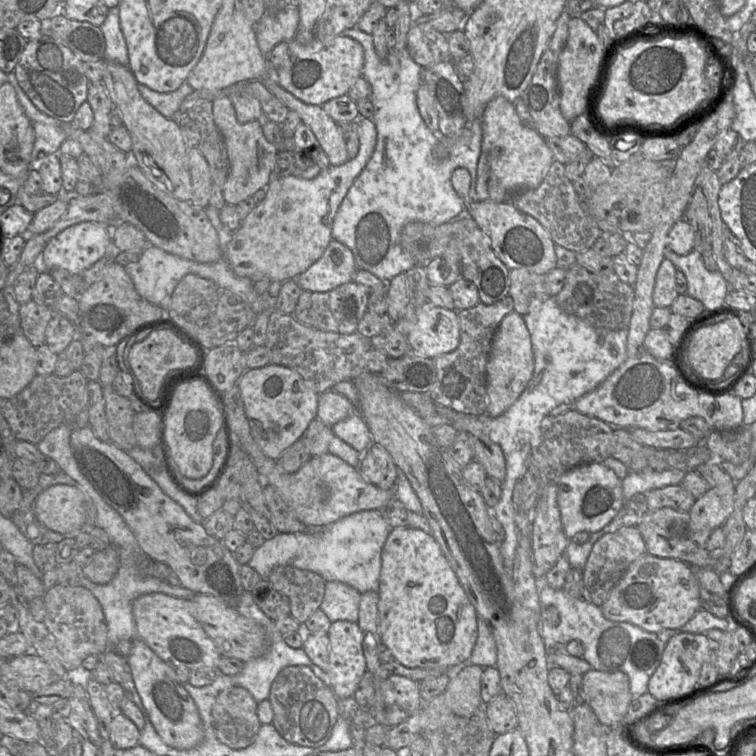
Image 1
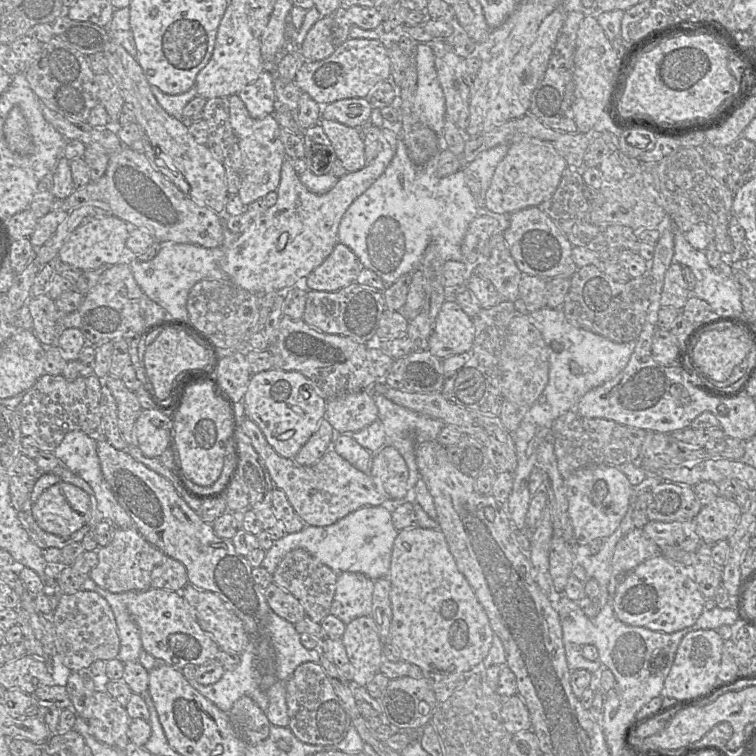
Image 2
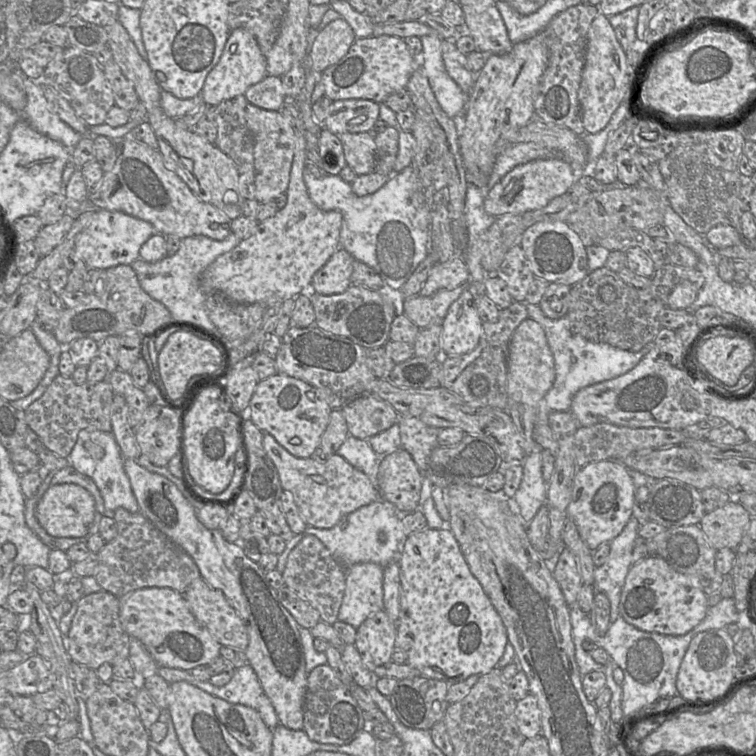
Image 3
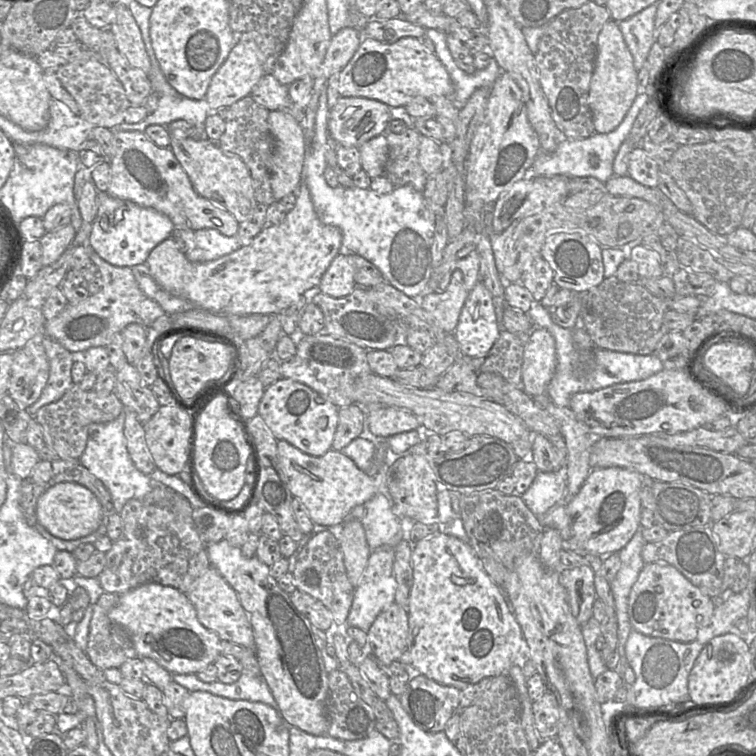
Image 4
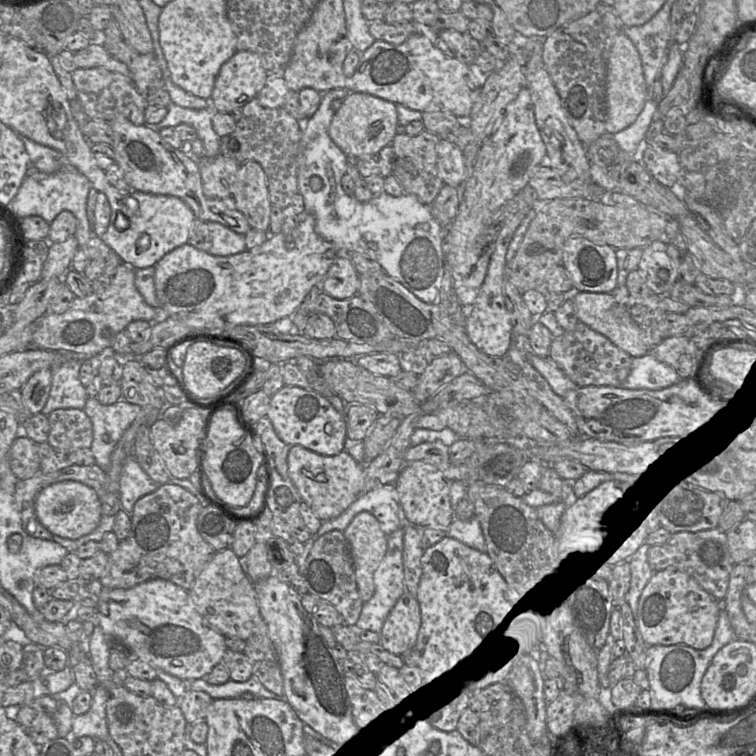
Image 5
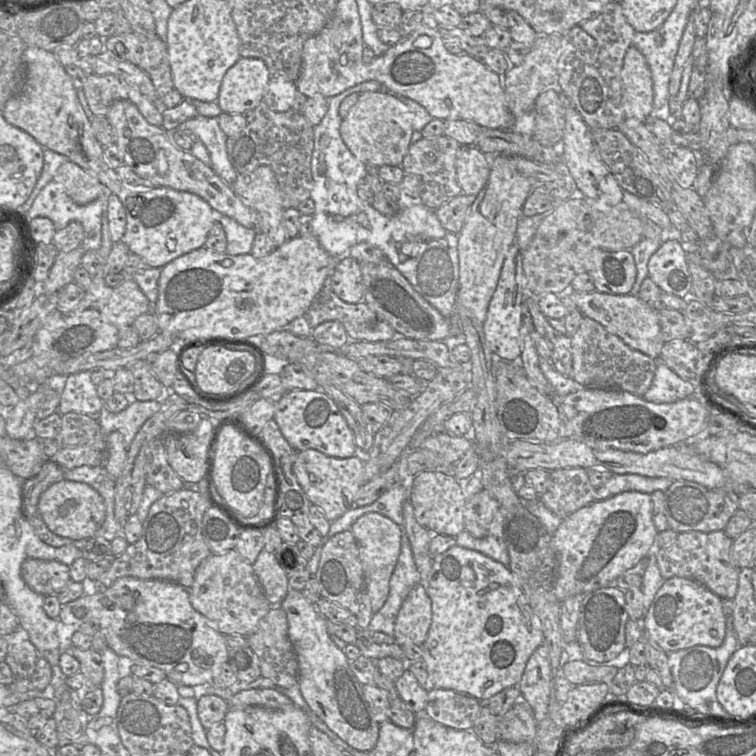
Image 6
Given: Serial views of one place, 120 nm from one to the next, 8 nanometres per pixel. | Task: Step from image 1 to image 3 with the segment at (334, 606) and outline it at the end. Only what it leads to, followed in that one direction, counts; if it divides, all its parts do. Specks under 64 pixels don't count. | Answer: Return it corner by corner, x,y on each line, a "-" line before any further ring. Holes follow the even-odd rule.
371,562
346,568
339,621
357,629
370,615
383,610
383,573
384,567

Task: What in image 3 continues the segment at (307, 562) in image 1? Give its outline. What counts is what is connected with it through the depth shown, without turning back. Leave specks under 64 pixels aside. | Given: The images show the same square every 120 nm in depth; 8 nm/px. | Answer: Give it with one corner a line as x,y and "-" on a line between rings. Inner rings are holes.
378,500
366,506
355,510
345,516
339,523
330,529
320,529
312,526
307,526
304,534
294,535
286,542
284,551
279,555
276,570
280,573
284,571
287,557
291,550
303,539
305,535
316,536
329,550
331,555
344,567
350,567
358,563
375,563
382,567
388,566
391,562
399,560
399,555
402,550
402,544
405,540
405,535
402,527
402,522
398,518
398,513
408,513
398,510
394,505
386,500

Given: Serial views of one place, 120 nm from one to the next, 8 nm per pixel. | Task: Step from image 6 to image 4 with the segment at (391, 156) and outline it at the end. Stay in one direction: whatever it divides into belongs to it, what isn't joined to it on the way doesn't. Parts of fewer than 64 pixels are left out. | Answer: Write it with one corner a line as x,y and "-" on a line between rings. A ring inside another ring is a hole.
340,97
330,109
328,132
344,147
358,148
386,131
390,106
365,97

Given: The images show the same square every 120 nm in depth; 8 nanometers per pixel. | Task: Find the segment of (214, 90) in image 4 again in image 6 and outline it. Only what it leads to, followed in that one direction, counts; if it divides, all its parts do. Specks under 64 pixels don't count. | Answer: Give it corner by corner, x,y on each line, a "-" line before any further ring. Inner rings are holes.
240,57
222,79
217,104
222,112
245,115
263,101
271,77
262,59

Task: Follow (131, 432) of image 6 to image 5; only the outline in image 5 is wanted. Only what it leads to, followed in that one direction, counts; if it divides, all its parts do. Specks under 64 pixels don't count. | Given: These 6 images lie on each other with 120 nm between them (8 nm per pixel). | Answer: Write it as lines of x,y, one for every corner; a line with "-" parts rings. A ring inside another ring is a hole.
88,397
84,411
92,423
93,441
90,449
95,465
107,471
116,444
142,408
122,398
114,404
103,405
95,397

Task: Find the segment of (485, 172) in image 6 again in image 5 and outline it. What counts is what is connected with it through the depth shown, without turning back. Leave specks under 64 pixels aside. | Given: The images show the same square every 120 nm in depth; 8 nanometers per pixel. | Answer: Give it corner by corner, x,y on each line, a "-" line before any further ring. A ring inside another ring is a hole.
440,140
436,151
439,177
447,185
459,187
467,179
463,150
451,142

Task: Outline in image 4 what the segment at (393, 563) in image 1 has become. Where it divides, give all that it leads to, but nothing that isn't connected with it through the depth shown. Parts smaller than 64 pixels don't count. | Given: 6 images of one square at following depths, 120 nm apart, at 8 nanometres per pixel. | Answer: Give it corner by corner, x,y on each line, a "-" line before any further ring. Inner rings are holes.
439,532
413,545
411,561
413,583
407,606
407,650
412,666
437,683
459,690
483,678
506,674
522,645
521,627
505,594
486,573
473,548
457,537

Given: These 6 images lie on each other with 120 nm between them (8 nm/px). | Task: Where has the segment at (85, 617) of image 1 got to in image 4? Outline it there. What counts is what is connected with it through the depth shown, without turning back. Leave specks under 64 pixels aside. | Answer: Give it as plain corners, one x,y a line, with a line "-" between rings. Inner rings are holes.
104,592
93,605
85,653
101,670
119,668
125,661
137,656
126,630
108,617
118,598
117,594

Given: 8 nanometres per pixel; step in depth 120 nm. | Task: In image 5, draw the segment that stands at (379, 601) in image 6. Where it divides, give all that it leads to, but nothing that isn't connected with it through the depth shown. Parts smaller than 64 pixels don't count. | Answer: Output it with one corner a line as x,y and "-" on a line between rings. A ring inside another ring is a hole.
367,511
355,515
343,533
349,544
357,588
366,602
375,591
373,575
387,551
387,535

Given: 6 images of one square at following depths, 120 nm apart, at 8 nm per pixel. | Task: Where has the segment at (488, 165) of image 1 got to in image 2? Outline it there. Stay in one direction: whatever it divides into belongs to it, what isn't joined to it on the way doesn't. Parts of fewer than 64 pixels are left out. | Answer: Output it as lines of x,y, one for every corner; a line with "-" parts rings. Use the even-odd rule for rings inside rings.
531,139
510,144
507,154
496,166
485,192
486,208
492,213
511,214
538,206
554,194
567,166
565,160
548,142

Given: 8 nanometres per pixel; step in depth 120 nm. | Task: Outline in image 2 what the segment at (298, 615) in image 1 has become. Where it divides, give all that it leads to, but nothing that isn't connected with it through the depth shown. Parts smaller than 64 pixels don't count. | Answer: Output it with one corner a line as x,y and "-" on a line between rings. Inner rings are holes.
294,549
283,557
272,575
275,584
291,593
300,602
306,617
320,623
330,614
338,574
308,551

